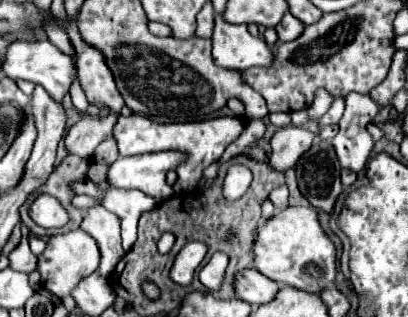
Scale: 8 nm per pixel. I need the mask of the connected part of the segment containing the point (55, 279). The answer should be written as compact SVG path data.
M74 230L68 234L56 234L50 236L46 242L46 250L38 256L38 272L40 272L40 284L48 292L52 292L58 298L70 296L70 292L78 286L78 282L98 270L98 246L92 236L84 234L82 230Z

